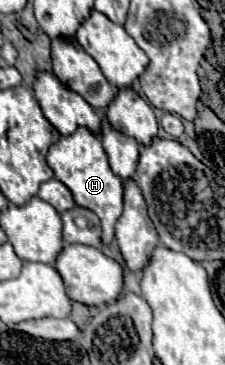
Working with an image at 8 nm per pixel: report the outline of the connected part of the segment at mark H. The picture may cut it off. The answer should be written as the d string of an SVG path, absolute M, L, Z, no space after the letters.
M78 127L78 131L74 131L72 135L60 137L58 143L50 145L46 161L48 161L50 169L54 171L56 179L62 181L72 191L76 205L88 207L100 217L102 239L104 239L104 245L108 245L114 237L114 223L122 215L122 191L124 191L124 187L122 187L122 179L118 179L108 165L108 157L106 157L102 143L100 143L100 137L94 135L86 127Z

